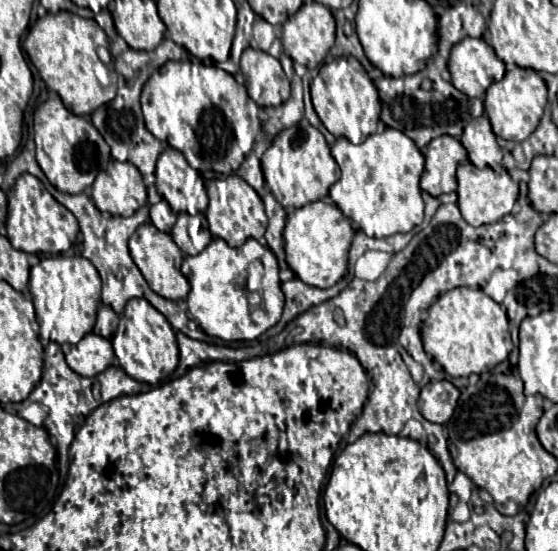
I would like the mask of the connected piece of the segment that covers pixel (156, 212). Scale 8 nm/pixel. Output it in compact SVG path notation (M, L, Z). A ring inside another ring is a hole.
M159 201L155 205L151 205L151 223L159 229L169 233L175 225L175 213L171 211L167 201Z

